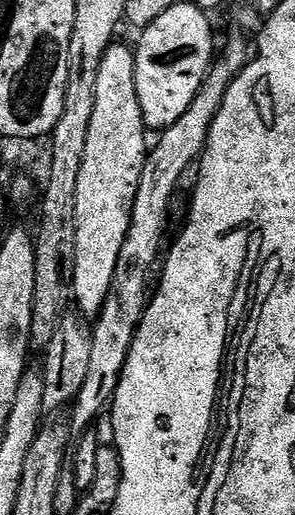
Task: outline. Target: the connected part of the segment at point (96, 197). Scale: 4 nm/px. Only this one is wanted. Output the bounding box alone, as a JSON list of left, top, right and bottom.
[72,42,147,318]

